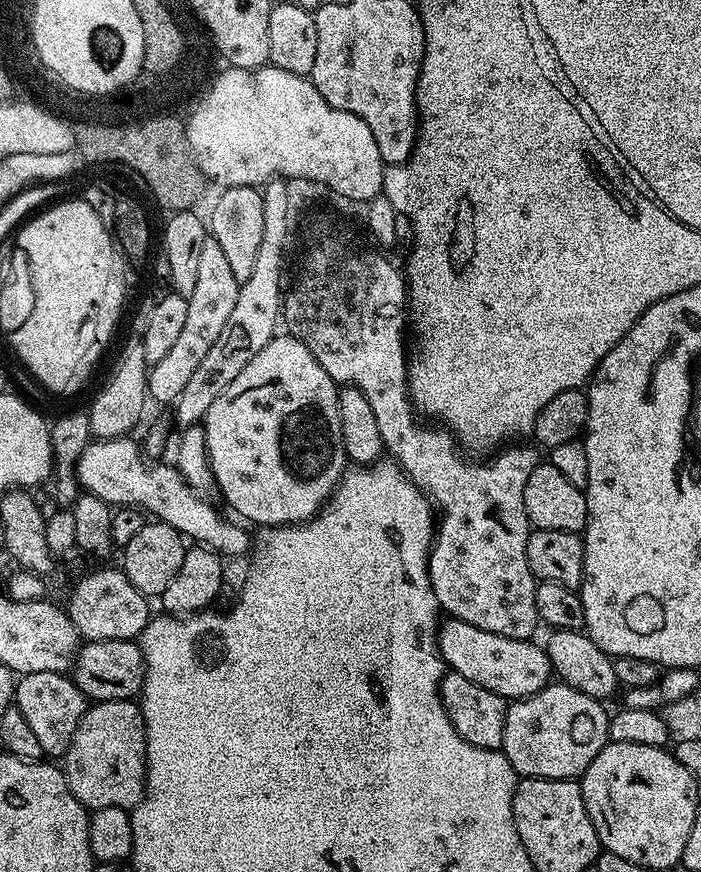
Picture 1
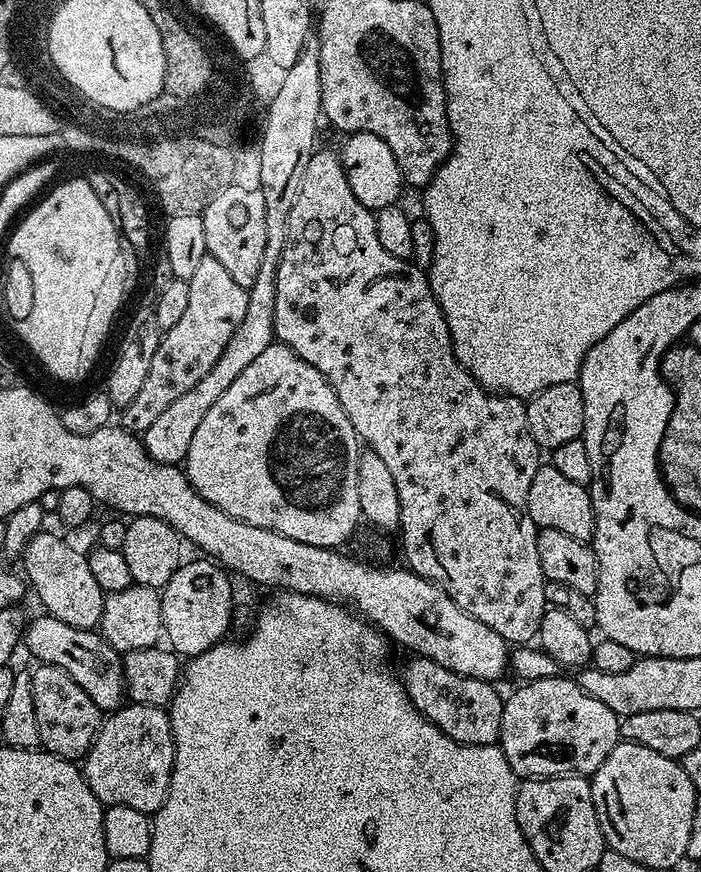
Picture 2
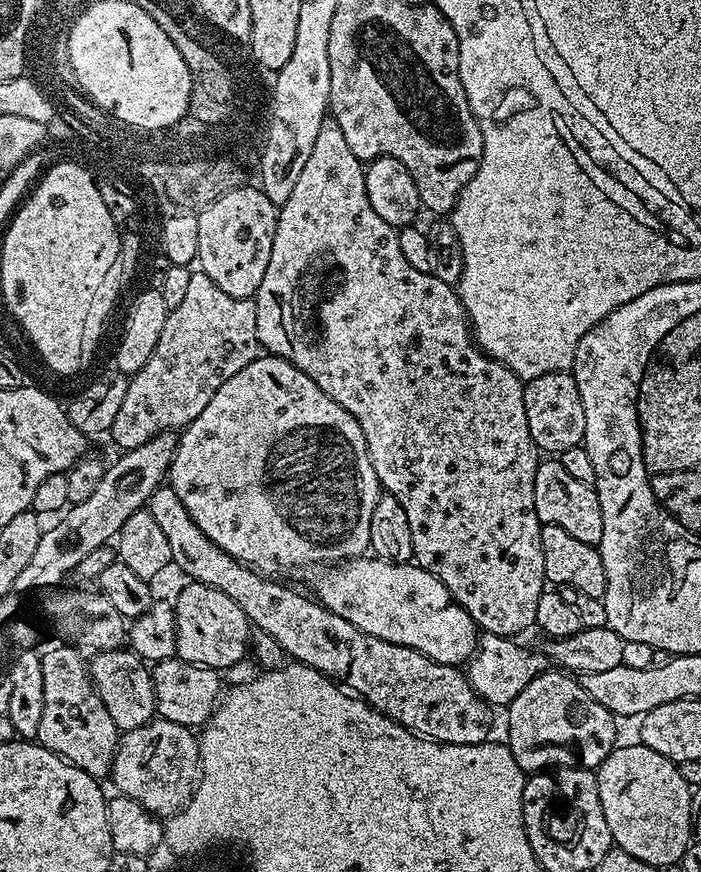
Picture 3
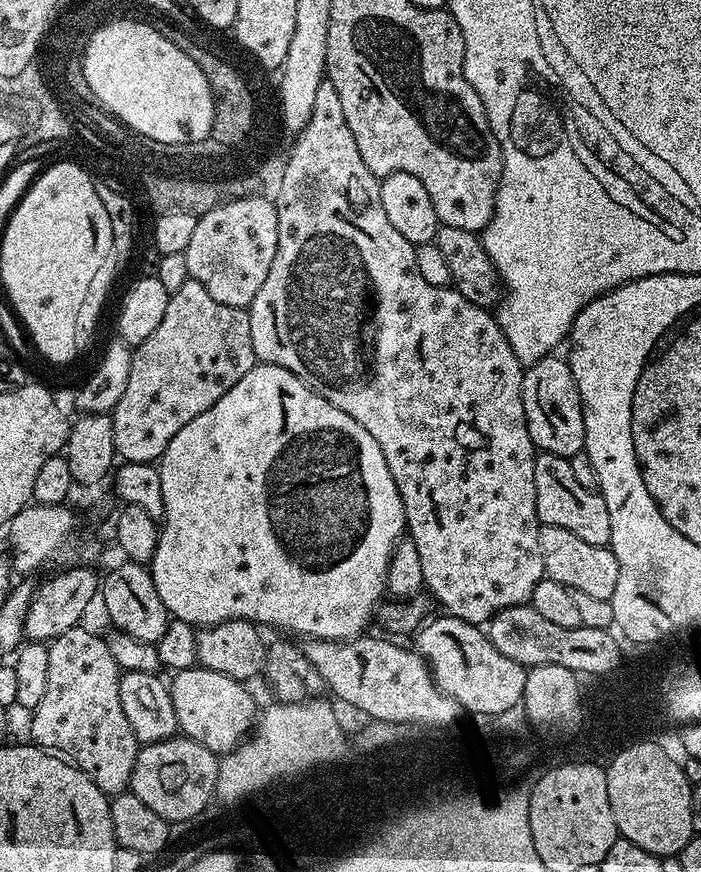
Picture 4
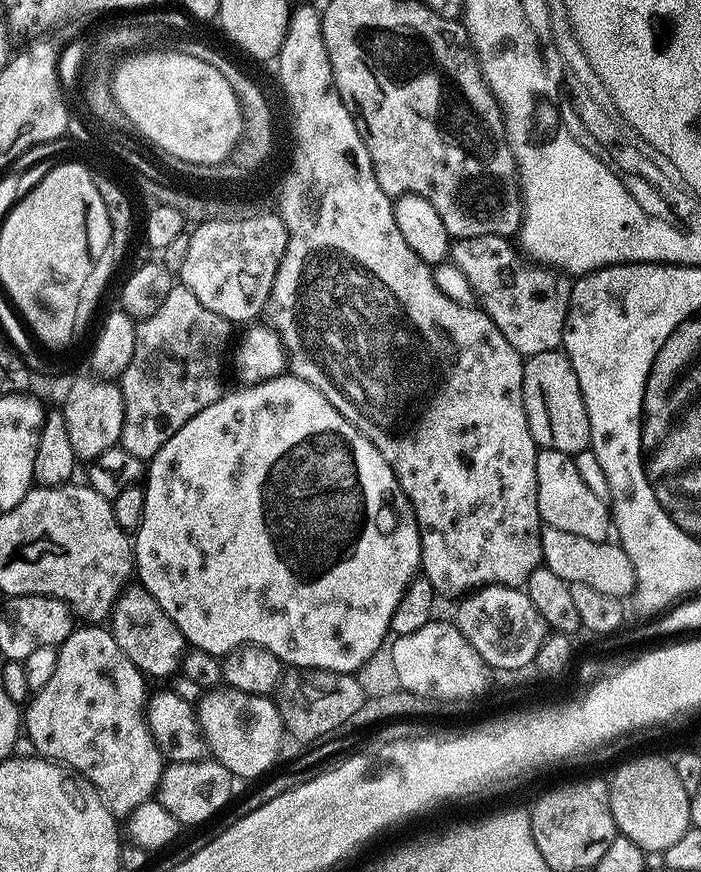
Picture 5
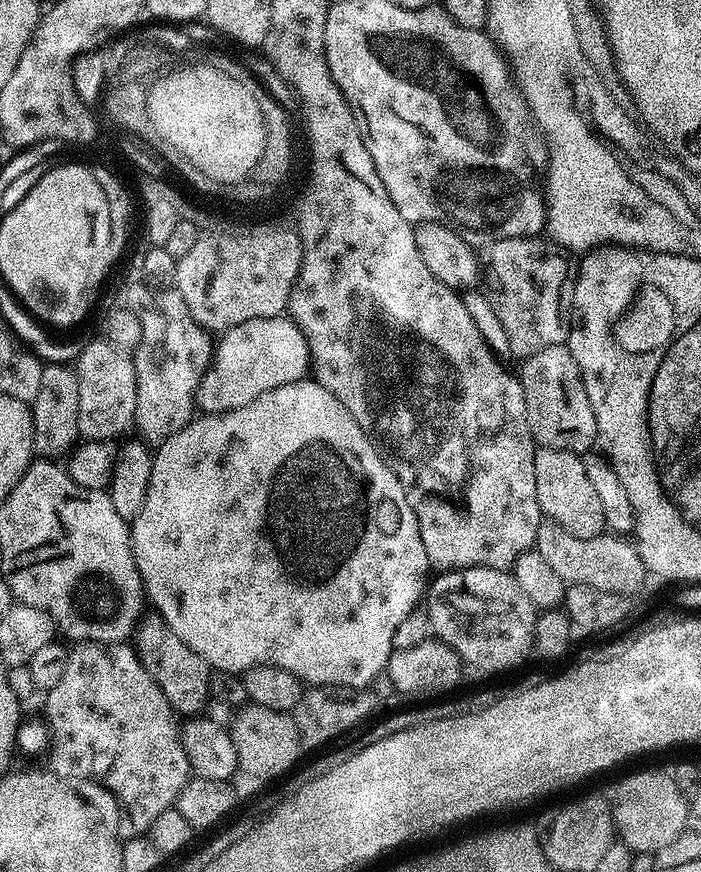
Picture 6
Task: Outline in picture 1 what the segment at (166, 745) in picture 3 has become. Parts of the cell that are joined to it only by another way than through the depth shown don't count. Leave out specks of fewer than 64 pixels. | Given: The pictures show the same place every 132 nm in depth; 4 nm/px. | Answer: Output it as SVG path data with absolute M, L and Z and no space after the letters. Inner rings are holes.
M102 700L84 711L74 738L62 758L62 774L70 786L69 796L95 810L106 806L133 809L144 799L146 730L139 703L131 700Z

